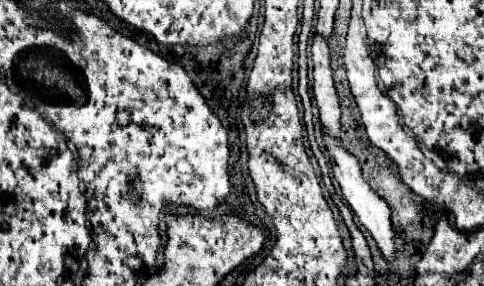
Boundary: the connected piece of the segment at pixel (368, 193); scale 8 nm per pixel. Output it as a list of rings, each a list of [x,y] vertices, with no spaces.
[[[323,133],[323,143],[325,143],[325,149],[327,149],[329,159],[331,159],[333,175],[335,175],[335,179],[337,179],[337,183],[341,185],[341,191],[343,191],[343,197],[345,197],[347,205],[349,205],[351,211],[357,215],[357,219],[361,221],[361,225],[365,225],[365,227],[371,231],[371,235],[373,235],[373,239],[377,241],[377,245],[379,245],[379,249],[383,251],[383,255],[385,255],[387,259],[393,259],[395,245],[393,245],[393,229],[391,229],[391,219],[389,219],[389,217],[391,217],[391,211],[389,211],[387,203],[385,203],[385,201],[371,189],[371,185],[363,179],[363,175],[361,175],[361,165],[359,165],[359,161],[357,161],[357,157],[351,155],[351,153],[343,147],[341,139],[335,141],[335,137],[327,137],[327,133]]]

